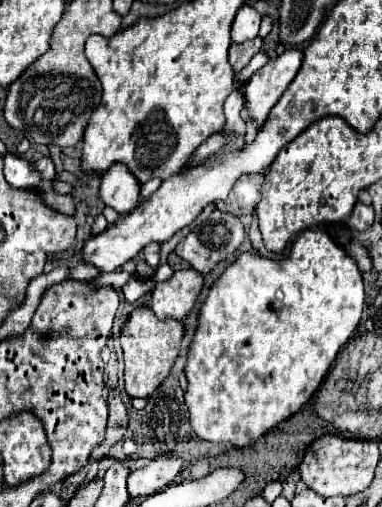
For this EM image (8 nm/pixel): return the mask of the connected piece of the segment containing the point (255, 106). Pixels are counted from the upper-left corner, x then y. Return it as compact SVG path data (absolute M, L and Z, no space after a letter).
M288 49L282 55L270 59L250 77L248 89L244 91L244 99L246 111L258 129L262 129L264 121L268 119L268 113L272 111L272 105L276 105L276 101L284 95L284 91L296 77L300 63L302 51Z

